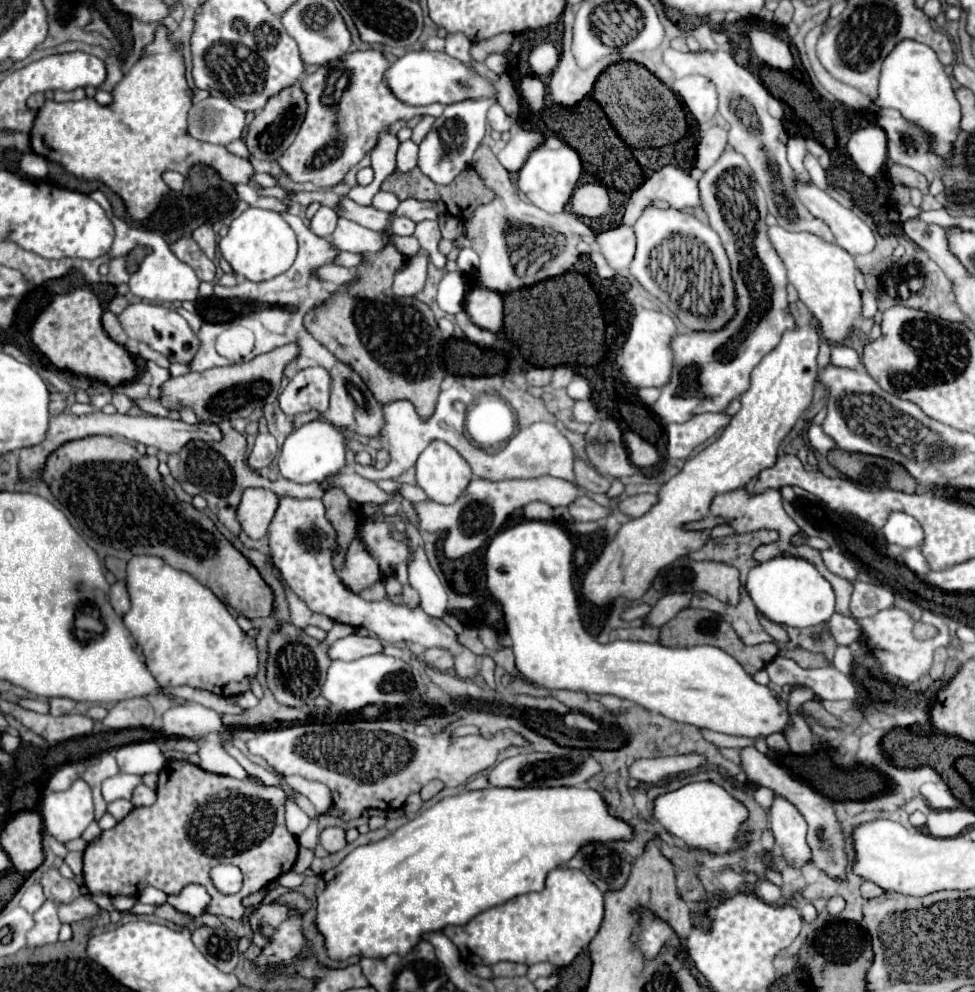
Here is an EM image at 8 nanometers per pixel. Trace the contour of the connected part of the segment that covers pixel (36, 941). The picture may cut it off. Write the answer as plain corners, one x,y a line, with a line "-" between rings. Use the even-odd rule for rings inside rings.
46,900
38,908
34,918
36,918
36,926
28,932
28,946
42,946
56,942
62,926
58,918
58,904
54,900

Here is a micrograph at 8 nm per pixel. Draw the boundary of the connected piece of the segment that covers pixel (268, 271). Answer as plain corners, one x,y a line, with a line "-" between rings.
248,208
232,224
228,234
218,244
222,256
228,260
236,276
242,276
250,282
264,282
282,272
286,272
296,258
296,234
274,210

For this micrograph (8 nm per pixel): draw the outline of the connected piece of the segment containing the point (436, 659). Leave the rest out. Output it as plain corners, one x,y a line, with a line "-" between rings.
430,648
430,650
424,650
418,660
422,660
424,664
436,668
436,670
452,670
454,668
454,656
448,652
448,650
442,650
442,648

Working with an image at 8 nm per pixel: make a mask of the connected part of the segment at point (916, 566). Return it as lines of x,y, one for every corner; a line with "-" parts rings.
916,548
916,550
904,550
904,564
914,570
918,576
926,576
930,572
930,562
926,556

